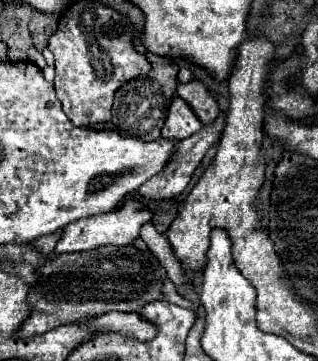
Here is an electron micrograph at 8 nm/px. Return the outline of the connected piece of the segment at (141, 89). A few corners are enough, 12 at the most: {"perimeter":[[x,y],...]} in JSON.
{"perimeter":[[144,51],[152,69],[116,91],[112,125],[156,141],[176,97],[178,65]]}

